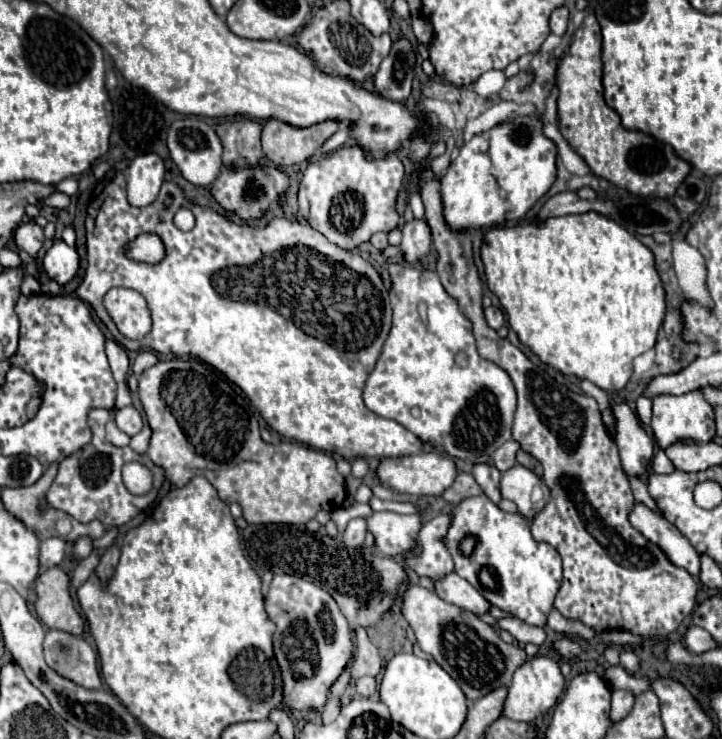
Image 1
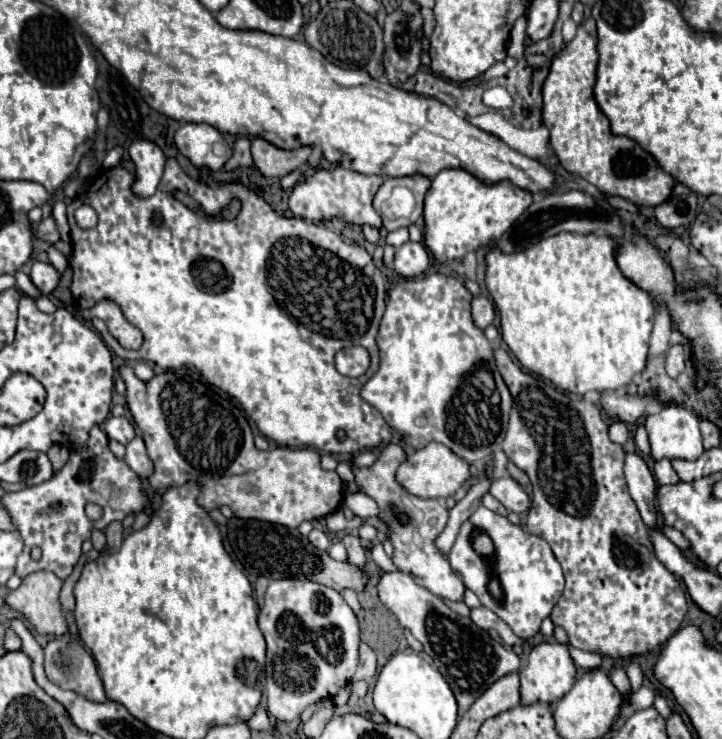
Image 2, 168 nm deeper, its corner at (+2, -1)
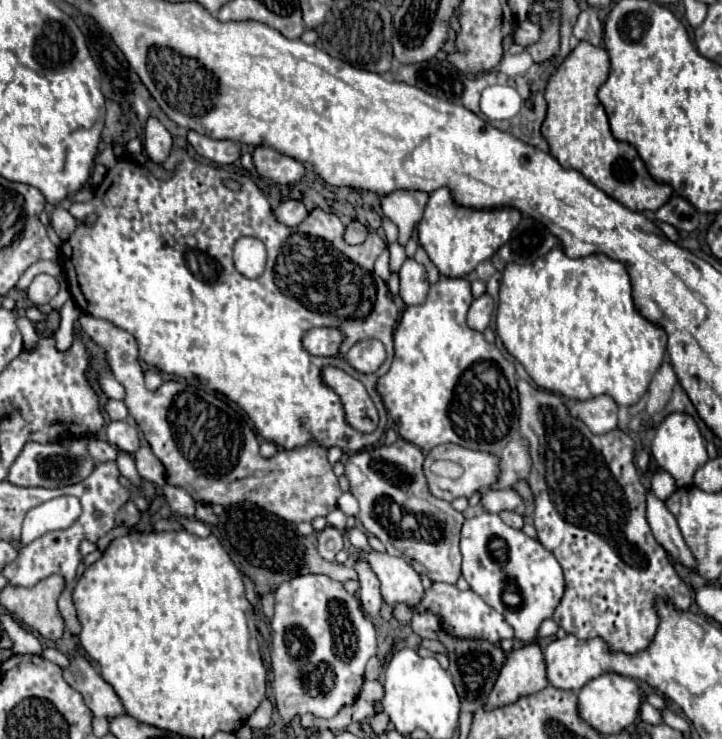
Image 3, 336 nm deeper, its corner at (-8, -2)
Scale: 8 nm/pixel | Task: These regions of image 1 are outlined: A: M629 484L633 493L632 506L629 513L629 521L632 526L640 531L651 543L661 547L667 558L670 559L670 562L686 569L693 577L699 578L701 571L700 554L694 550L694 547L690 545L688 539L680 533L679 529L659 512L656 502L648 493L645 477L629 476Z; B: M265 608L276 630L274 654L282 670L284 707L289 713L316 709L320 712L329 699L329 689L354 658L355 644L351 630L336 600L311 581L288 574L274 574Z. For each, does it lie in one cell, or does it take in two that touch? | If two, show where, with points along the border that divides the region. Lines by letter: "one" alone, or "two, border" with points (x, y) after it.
A: two, border (632, 501), (639, 500), (658, 512)
B: one

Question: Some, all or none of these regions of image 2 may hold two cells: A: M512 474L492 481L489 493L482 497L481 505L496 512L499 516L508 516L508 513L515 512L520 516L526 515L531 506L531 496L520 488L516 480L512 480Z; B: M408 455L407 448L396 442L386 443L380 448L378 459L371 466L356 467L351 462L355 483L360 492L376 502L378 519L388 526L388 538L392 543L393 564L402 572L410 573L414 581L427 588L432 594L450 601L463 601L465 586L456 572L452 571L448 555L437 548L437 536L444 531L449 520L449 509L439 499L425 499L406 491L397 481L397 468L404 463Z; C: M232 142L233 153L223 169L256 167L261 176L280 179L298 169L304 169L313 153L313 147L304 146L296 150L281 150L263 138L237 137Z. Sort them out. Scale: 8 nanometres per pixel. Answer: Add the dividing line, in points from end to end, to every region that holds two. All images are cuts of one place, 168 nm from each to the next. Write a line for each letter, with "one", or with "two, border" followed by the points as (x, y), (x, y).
A: two, border (488, 493), (495, 497), (508, 512)
B: one
C: two, border (251, 139), (250, 155), (253, 166)

